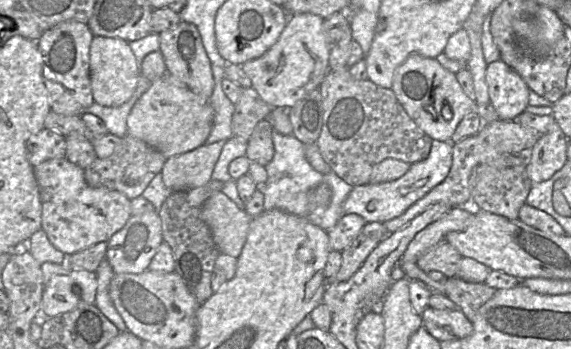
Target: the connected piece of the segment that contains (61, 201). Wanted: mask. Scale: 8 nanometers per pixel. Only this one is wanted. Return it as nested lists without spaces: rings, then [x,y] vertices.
[[[66,157],[46,160],[34,166],[34,175],[39,187],[41,200],[41,228],[51,244],[70,256],[99,242],[107,242],[113,234],[122,229],[132,216],[131,200],[124,194],[105,187],[90,187],[84,178],[84,169],[70,162]]]

